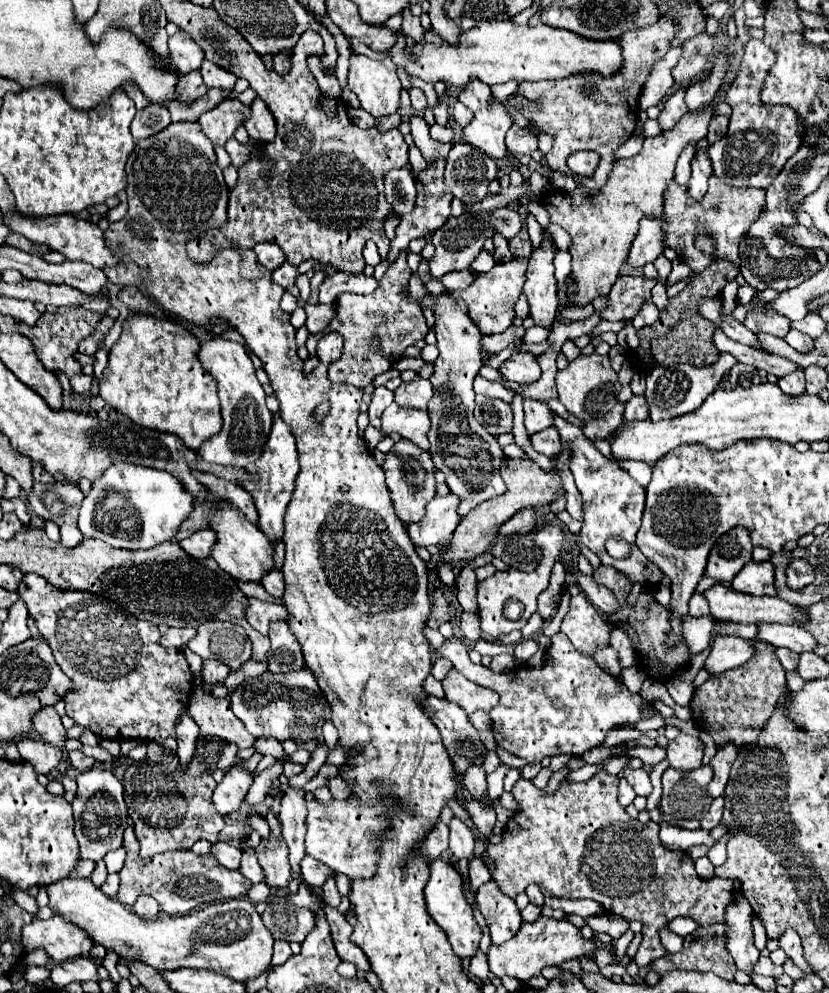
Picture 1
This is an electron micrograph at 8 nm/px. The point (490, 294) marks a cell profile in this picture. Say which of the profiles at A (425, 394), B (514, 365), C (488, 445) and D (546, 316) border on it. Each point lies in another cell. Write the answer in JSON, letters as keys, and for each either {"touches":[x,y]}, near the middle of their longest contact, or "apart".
{"A":"apart","B":"apart","C":{"touches":[466,311]},"D":{"touches":[525,275]}}

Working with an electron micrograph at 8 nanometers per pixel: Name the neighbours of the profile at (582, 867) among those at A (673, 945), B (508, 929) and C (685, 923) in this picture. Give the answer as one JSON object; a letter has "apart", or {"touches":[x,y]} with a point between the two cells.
{"A":{"touches":[660,939]},"B":{"touches":[502,890]},"C":{"touches":[685,916]}}

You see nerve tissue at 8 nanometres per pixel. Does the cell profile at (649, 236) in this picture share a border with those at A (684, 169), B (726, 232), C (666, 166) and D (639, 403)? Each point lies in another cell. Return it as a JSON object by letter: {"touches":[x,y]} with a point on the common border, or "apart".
{"A":"apart","B":{"touches":[663,233]},"C":{"touches":[636,234]},"D":"apart"}

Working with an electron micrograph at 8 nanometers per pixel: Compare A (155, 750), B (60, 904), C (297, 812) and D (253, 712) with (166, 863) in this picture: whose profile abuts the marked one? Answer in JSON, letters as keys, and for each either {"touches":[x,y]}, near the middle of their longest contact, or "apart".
{"A":{"touches":[155,854]},"B":{"touches":[201,906]},"C":"apart","D":"apart"}

